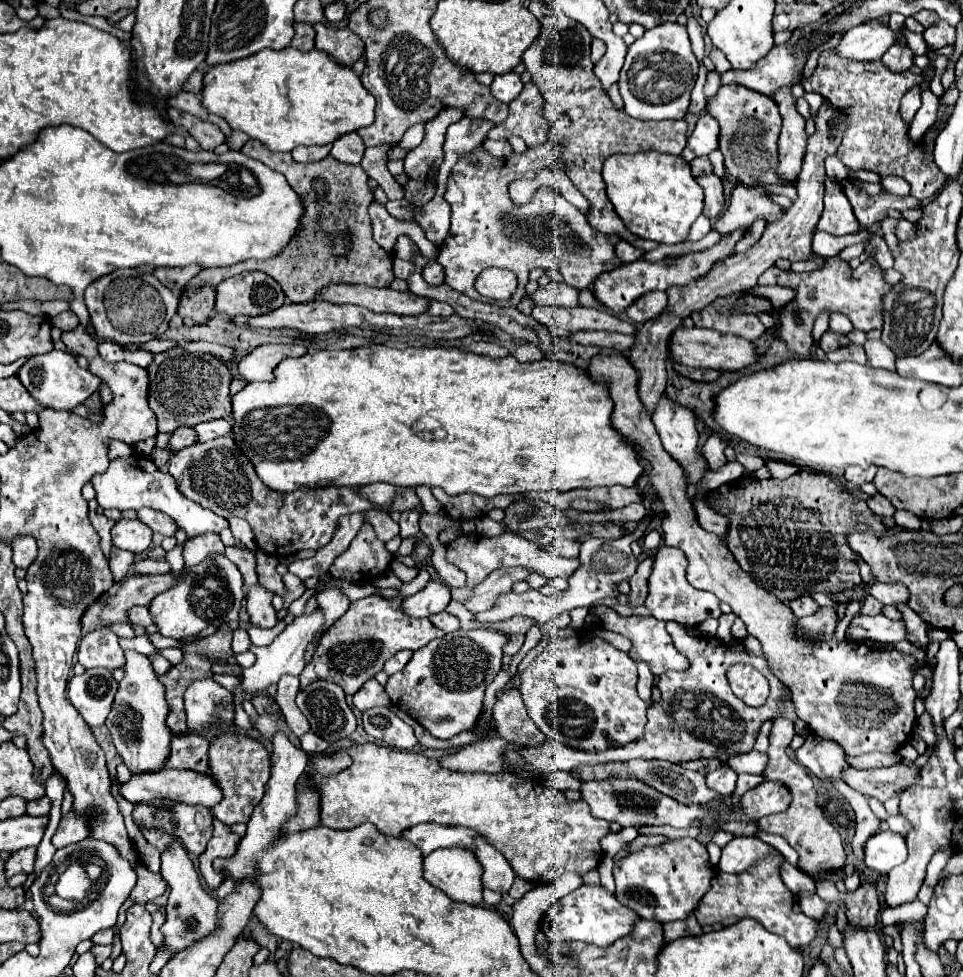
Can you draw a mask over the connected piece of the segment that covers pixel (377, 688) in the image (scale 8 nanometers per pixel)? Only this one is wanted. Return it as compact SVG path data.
M370 679L354 693L354 707L360 711L366 711L366 709L378 707L378 705L388 707L390 699L388 699L384 687L376 679Z

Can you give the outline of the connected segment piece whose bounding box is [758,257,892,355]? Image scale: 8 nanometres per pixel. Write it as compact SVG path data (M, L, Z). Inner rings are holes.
M840 257L826 259L826 265L818 271L810 273L794 273L794 271L782 271L778 267L768 269L764 275L760 275L758 285L786 285L798 291L796 299L790 301L780 311L780 327L776 329L776 337L782 339L792 351L806 355L812 347L812 325L824 309L828 311L842 311L856 329L870 331L870 329L882 329L882 299L892 289L890 283L884 281L884 271L876 263L876 259L866 259L860 263L860 279L854 275L854 271L848 267L846 261Z

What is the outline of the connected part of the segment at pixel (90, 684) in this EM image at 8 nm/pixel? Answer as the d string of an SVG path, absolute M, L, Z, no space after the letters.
M86 669L68 681L68 699L90 727L100 727L114 701L118 683L108 669Z

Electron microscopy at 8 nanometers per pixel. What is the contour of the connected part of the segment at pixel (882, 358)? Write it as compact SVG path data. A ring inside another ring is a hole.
M866 341L864 349L866 349L866 355L868 355L868 365L870 367L880 367L880 369L894 371L896 355L882 341Z

